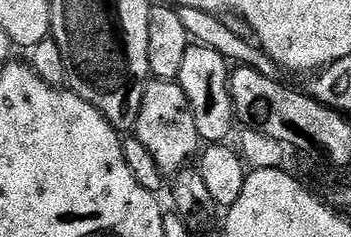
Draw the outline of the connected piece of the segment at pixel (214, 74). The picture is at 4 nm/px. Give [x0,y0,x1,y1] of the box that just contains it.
[176,45,236,145]

